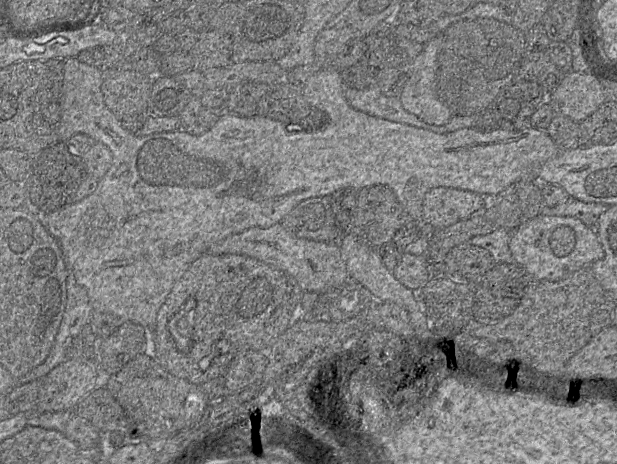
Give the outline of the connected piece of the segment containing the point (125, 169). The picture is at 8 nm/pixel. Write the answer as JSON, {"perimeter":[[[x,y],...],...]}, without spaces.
{"perimeter":[[[77,57],[64,60],[61,119],[58,126],[58,136],[59,141],[67,142],[76,134],[85,134],[92,138],[94,143],[103,143],[112,152],[112,166],[99,180],[98,186],[92,194],[76,203],[66,205],[37,218],[41,220],[47,231],[59,243],[66,262],[67,276],[69,271],[72,271],[77,283],[85,287],[93,310],[102,313],[111,313],[123,320],[140,324],[144,328],[147,341],[147,351],[144,353],[150,356],[154,356],[154,330],[157,323],[158,311],[173,287],[190,265],[202,254],[207,253],[210,246],[230,235],[243,232],[253,227],[268,228],[276,223],[280,223],[298,204],[309,198],[331,196],[336,191],[346,188],[361,190],[372,185],[385,185],[395,193],[400,203],[409,213],[411,220],[421,224],[420,237],[407,246],[404,252],[413,255],[424,255],[426,250],[431,246],[433,230],[437,229],[423,221],[423,202],[429,190],[436,187],[449,187],[468,190],[486,198],[493,198],[516,182],[538,181],[539,168],[542,164],[560,153],[559,147],[552,140],[547,130],[535,127],[529,127],[522,131],[462,128],[441,134],[413,125],[381,119],[355,110],[350,106],[345,97],[345,84],[341,77],[341,70],[335,66],[313,70],[306,86],[303,88],[303,94],[305,100],[311,107],[311,113],[313,111],[312,109],[318,109],[326,113],[327,118],[323,121],[319,117],[315,118],[312,127],[306,124],[290,126],[290,129],[293,131],[286,129],[286,123],[271,119],[267,116],[244,117],[236,113],[224,113],[214,126],[202,135],[193,135],[184,128],[181,128],[172,132],[140,136],[125,129],[119,117],[107,107],[102,93],[102,83],[103,71],[95,64],[87,64],[80,61]]]}

